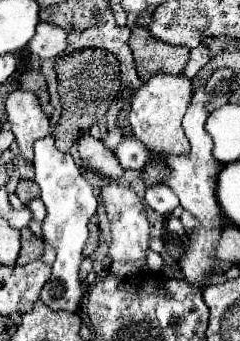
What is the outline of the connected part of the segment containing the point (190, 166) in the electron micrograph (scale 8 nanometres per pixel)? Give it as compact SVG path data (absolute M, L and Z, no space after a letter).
M200 84L194 92L192 104L188 106L186 114L184 114L184 132L190 140L190 154L184 158L178 156L162 156L166 158L166 164L170 166L170 176L166 178L166 184L176 192L176 196L180 198L180 206L188 212L192 212L202 226L206 228L222 228L224 226L224 218L220 214L220 206L216 202L216 176L222 170L222 162L218 162L212 156L212 142L210 142L210 134L204 130L204 122L208 118L206 112L206 88L204 84Z

